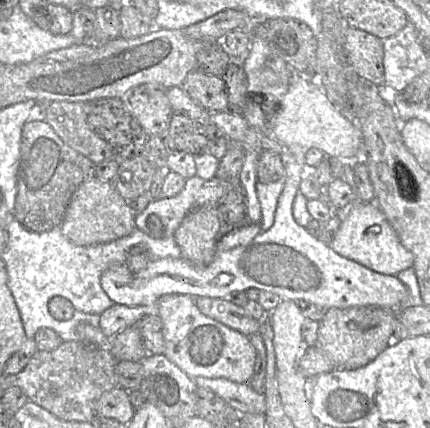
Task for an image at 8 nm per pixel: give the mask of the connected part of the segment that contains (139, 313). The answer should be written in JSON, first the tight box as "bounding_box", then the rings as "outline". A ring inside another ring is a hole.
{"bounding_box":[99,304,155,339],"outline":[[[114,304],[100,315],[99,327],[106,337],[112,339],[124,329],[138,325],[144,316],[154,312],[155,308]]]}

